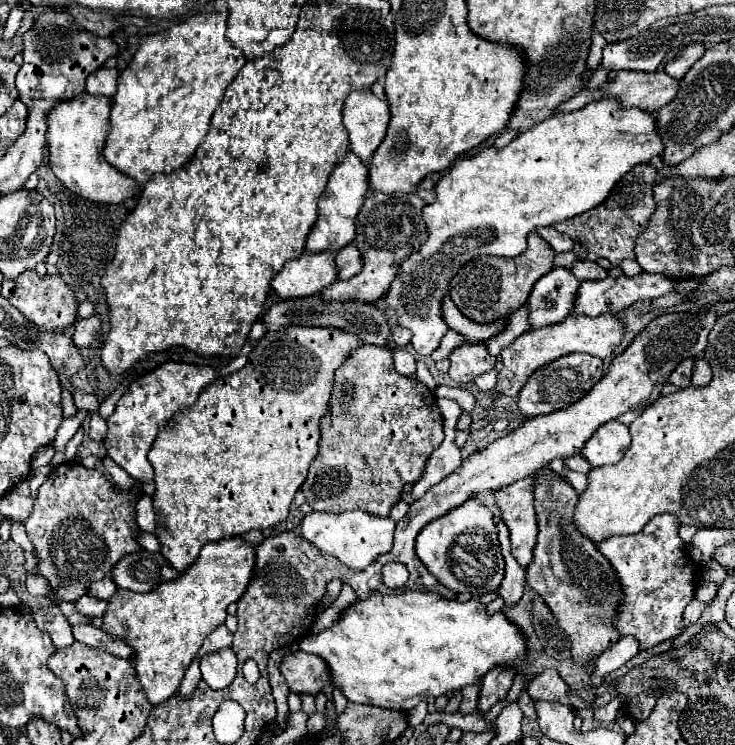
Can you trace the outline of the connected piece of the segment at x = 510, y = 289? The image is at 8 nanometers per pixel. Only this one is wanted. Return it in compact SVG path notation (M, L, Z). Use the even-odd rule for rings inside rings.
M535 231L529 235L529 247L525 253L515 257L513 261L505 257L477 257L467 261L461 271L451 279L449 297L457 305L457 309L475 323L495 323L499 319L507 319L519 307L527 303L527 297L533 289L533 283L547 275L553 269L555 251L547 241L543 241Z

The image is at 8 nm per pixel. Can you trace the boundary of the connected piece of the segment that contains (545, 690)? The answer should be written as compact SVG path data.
M547 669L539 677L535 677L527 685L527 693L533 701L557 701L557 703L565 703L577 711L587 707L583 703L583 699L569 693L569 687L565 685L565 681L559 677L559 673L555 669Z

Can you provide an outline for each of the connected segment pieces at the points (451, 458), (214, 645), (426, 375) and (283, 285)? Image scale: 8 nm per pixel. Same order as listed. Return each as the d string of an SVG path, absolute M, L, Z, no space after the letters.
M445 431L445 439L435 449L425 465L425 473L421 481L415 483L415 495L423 495L427 489L431 489L435 483L439 483L443 477L453 473L461 465L461 449L455 445L455 431Z
M219 625L213 633L207 635L207 639L203 641L203 647L199 651L199 657L205 655L205 653L211 653L211 651L219 651L223 647L231 647L233 643L233 633L225 627L225 625Z
M416 364L417 372L416 372L416 379L429 387L429 389L434 390L436 388L436 382L434 381L433 377L431 376L428 368L425 364Z
M303 253L295 261L287 261L271 281L273 291L279 299L321 293L337 279L333 257L335 253Z

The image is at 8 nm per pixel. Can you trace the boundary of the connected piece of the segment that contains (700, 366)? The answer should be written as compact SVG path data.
M703 357L695 359L695 367L693 367L693 377L691 377L691 385L693 387L705 387L711 381L711 369L707 365L707 361Z

